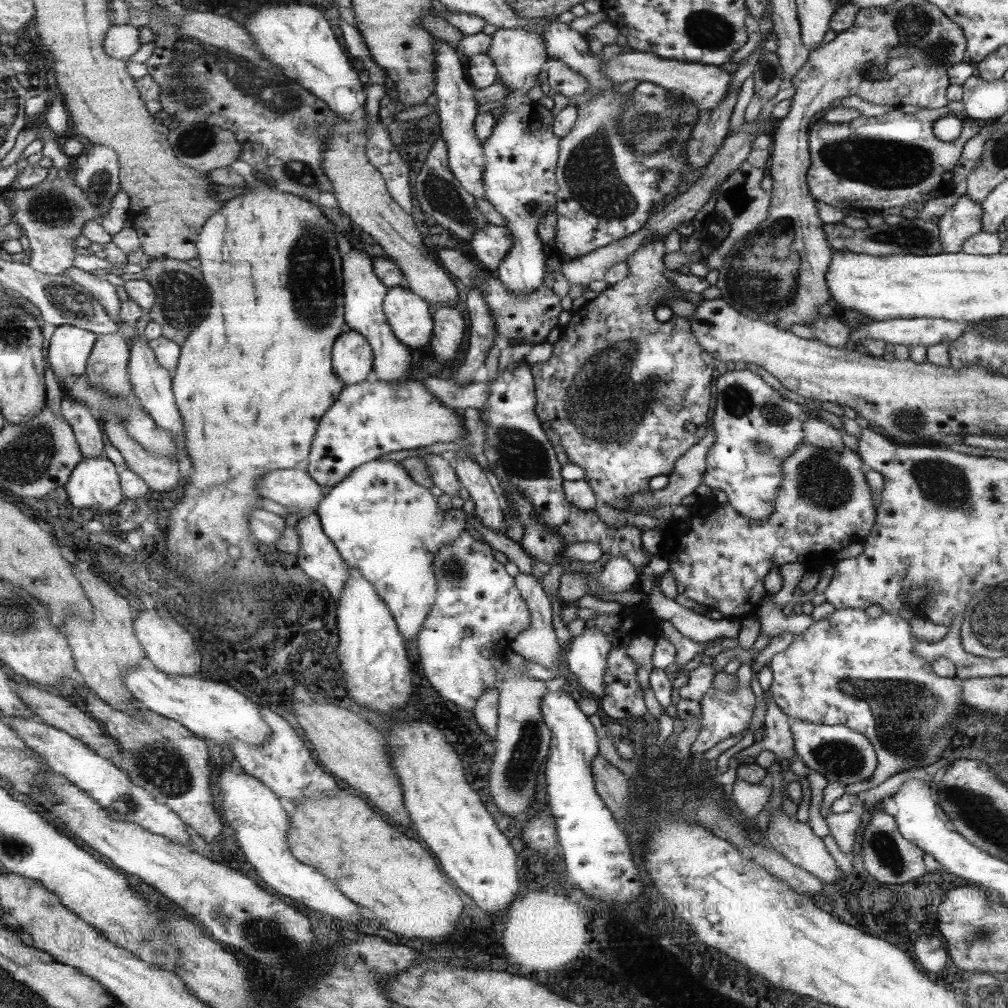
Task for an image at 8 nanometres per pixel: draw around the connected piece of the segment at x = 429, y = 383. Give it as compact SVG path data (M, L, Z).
M428 378L422 382L440 402L457 410L465 408L482 410L490 396L488 385L484 381L461 385L452 378Z

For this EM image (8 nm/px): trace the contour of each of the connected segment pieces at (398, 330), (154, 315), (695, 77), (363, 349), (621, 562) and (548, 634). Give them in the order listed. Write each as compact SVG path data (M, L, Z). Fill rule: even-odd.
M404 287L390 288L383 311L399 341L414 348L426 346L434 336L434 311L427 299Z
M150 258L147 268L143 270L146 279L153 287L156 295L154 306L149 310L152 322L158 323L162 336L177 342L182 347L200 322L210 310L210 291L199 267L192 267L188 261L172 258Z
M627 48L616 57L605 59L603 62L604 75L614 83L625 83L630 80L652 82L663 87L667 92L680 92L688 96L690 101L700 108L700 114L716 109L731 90L732 74L722 67L702 64L699 62L684 62L659 57L657 54L637 51Z
M348 329L334 341L331 358L334 372L345 385L352 386L366 380L372 370L371 343L359 331Z
M610 558L603 566L599 582L603 586L602 595L630 591L638 582L638 572L628 558Z
M519 572L515 578L516 587L522 592L523 598L527 600L530 606L532 626L530 629L524 630L524 633L520 634L519 637L512 642L510 646L511 650L523 656L525 660L533 660L546 670L557 672L557 670L561 668L561 662L559 661L559 656L561 656L561 650L559 648L561 648L561 646L559 645L556 630L554 630L552 623L554 610L552 610L550 598L547 596L542 584L536 577Z

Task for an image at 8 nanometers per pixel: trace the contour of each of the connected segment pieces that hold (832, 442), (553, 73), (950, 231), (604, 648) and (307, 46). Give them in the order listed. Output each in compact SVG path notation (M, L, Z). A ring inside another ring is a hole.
M809 416L804 421L803 431L803 444L819 446L823 450L835 450L836 453L845 449L840 431L818 416Z
M549 58L545 71L550 89L554 93L560 93L560 95L570 99L583 95L588 90L587 79L561 60Z
M967 194L953 205L940 218L937 225L939 239L944 253L957 253L962 250L962 243L978 232L982 232L981 203L970 200Z
M596 629L582 630L580 636L572 638L570 651L565 652L567 670L573 674L574 679L584 690L600 699L604 698L605 693L604 677L607 669L607 654L611 647L608 640L610 639L604 633L596 631Z
M308 4L262 6L256 14L248 16L244 26L262 54L280 68L282 74L328 104L340 121L366 121L364 100L367 100L367 94L364 94L364 86L358 78L358 72L352 68L346 50L338 38L334 38L330 22L320 10Z

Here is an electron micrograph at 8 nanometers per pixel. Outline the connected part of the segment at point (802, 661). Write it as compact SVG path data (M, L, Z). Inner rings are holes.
M860 608L835 609L823 620L816 621L804 633L791 637L792 643L770 660L773 681L769 686L778 708L790 718L804 722L848 726L864 734L877 754L877 767L868 782L848 784L845 792L855 794L874 788L888 777L907 770L922 768L943 759L944 750L958 736L958 711L962 708L961 680L936 674L929 662L914 652L915 636L909 622L900 614L882 613L872 619Z

